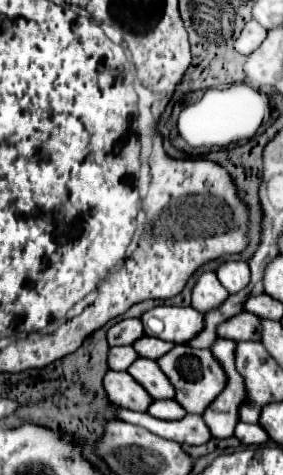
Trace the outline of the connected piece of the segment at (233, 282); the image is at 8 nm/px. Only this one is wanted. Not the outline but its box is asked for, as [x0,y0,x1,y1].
[217,260,249,294]

